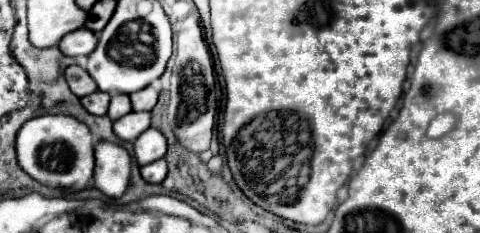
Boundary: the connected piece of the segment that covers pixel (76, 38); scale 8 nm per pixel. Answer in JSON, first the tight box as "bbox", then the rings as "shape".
{"bbox":[58,29,98,57],"shape":[[[76,29],[76,33],[68,33],[68,37],[60,41],[58,49],[68,57],[90,55],[92,49],[96,47],[96,41],[98,41],[98,35],[92,33],[90,29]]]}

